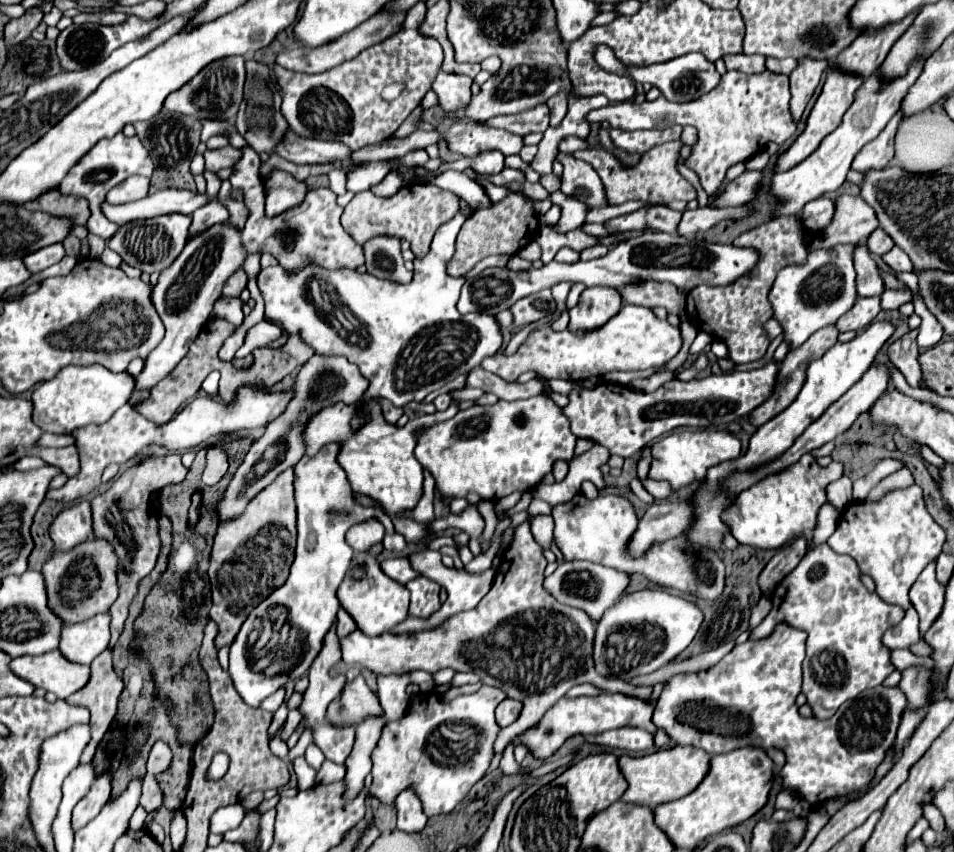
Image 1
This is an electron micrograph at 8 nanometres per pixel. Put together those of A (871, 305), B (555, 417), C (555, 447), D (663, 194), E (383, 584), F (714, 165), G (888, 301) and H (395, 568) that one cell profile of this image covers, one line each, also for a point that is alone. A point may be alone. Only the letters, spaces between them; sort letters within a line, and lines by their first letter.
A
B C
D
E
F
G
H

